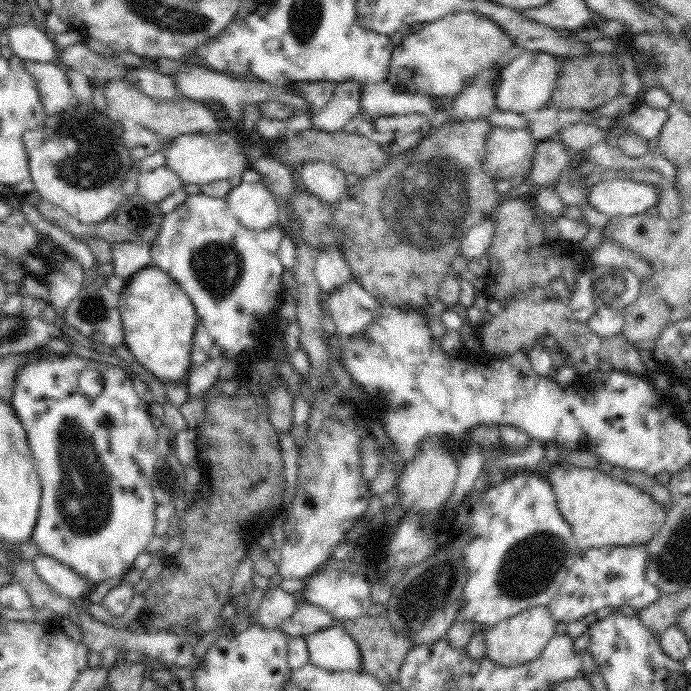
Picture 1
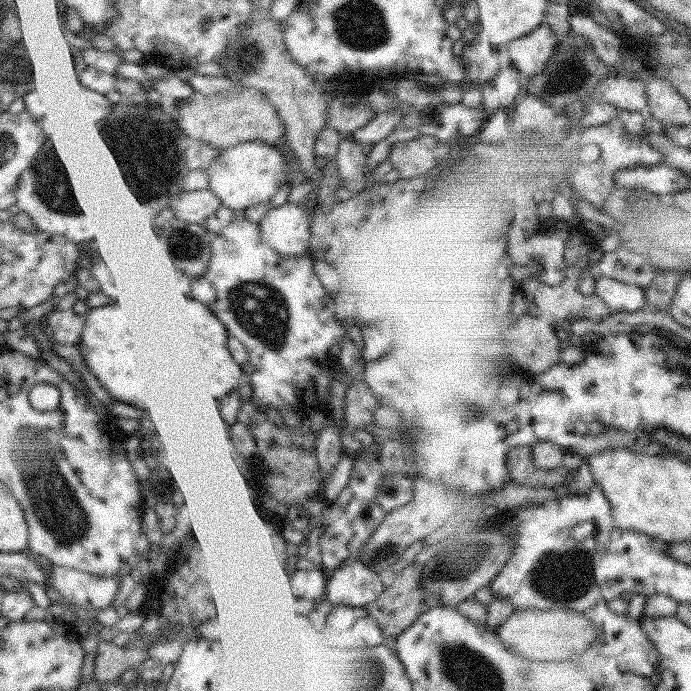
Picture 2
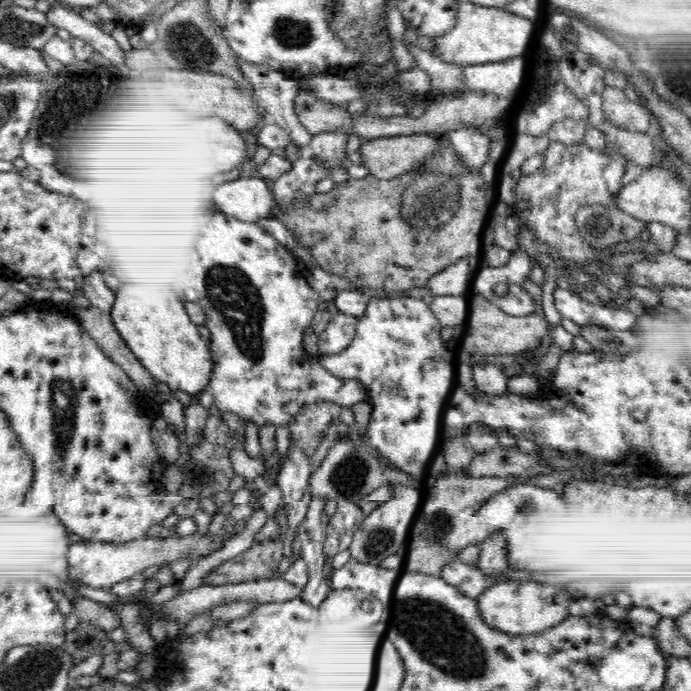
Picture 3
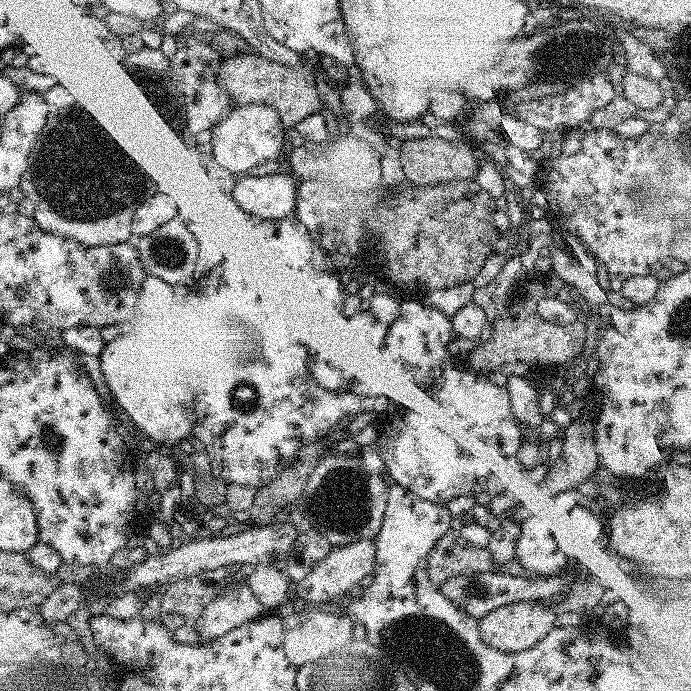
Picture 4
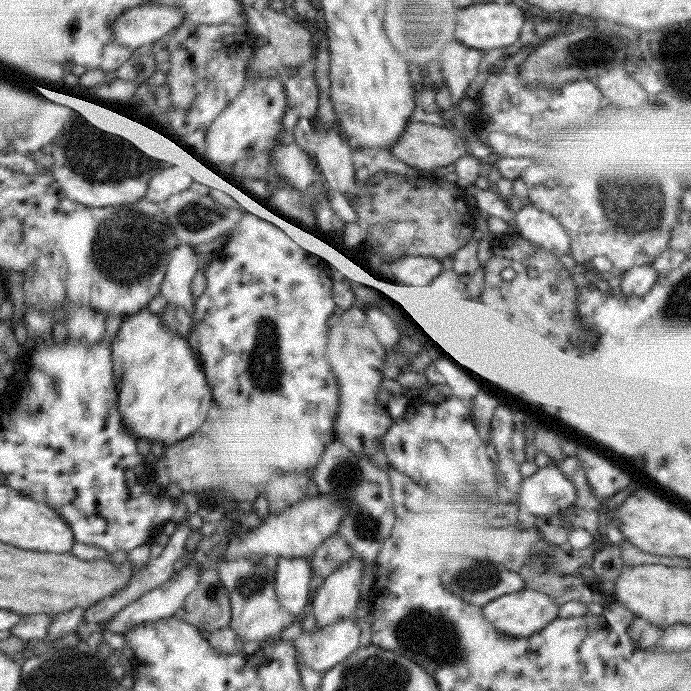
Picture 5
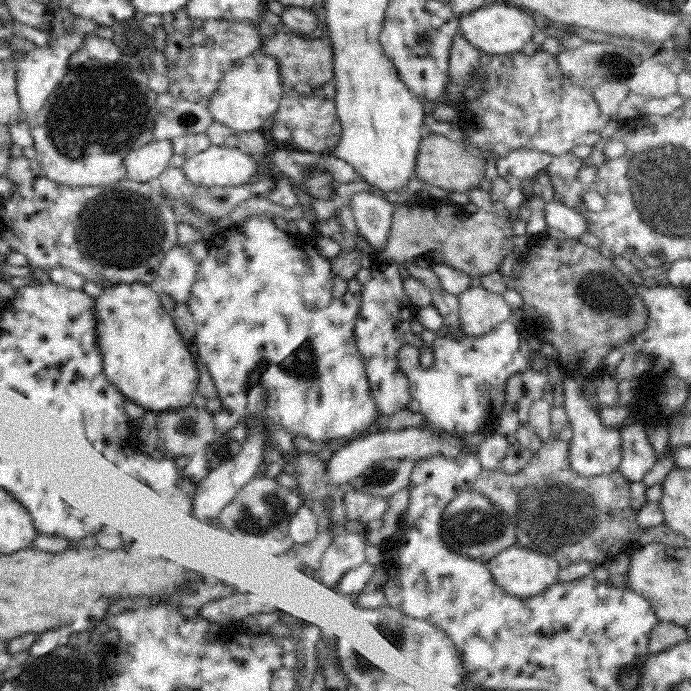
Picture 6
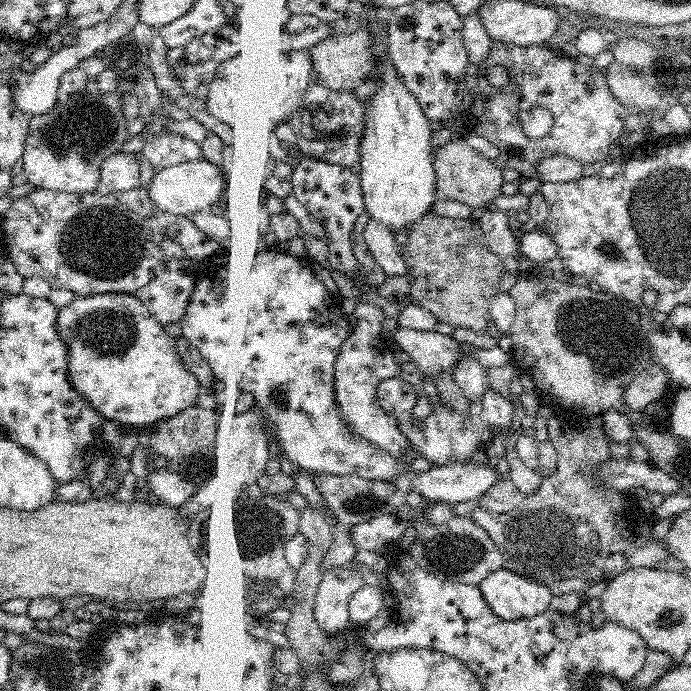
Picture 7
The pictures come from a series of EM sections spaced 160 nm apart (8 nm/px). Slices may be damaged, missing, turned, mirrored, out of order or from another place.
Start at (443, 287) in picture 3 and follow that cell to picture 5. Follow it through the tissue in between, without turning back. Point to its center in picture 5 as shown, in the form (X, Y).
(419, 272)

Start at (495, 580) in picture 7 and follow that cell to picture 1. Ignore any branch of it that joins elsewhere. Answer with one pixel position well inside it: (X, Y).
(523, 637)

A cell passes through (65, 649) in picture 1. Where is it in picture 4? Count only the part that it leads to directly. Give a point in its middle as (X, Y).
(12, 638)

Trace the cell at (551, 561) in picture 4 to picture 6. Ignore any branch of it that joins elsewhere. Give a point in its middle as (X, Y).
(594, 451)

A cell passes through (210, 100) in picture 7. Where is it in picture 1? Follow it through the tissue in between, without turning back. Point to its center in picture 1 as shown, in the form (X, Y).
(205, 157)

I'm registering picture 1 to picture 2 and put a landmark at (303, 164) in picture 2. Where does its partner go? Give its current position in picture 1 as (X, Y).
(262, 148)

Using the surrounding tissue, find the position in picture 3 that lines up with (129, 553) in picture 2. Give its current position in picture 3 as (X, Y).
(164, 528)

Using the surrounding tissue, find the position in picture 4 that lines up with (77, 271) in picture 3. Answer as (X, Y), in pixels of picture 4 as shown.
(76, 323)

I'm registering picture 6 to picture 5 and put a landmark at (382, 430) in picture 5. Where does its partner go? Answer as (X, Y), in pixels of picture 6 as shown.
(405, 376)

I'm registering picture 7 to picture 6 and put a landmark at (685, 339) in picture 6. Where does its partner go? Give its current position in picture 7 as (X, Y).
(677, 378)

